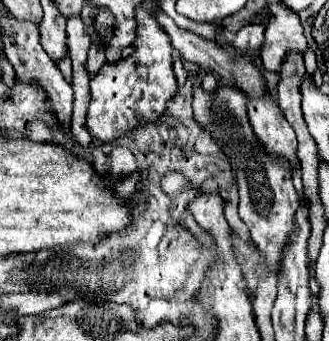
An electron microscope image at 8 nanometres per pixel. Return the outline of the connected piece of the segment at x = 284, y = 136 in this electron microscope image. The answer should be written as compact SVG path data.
M270 95L266 99L248 99L248 117L266 151L284 155L296 167L296 135L276 99L270 99Z

